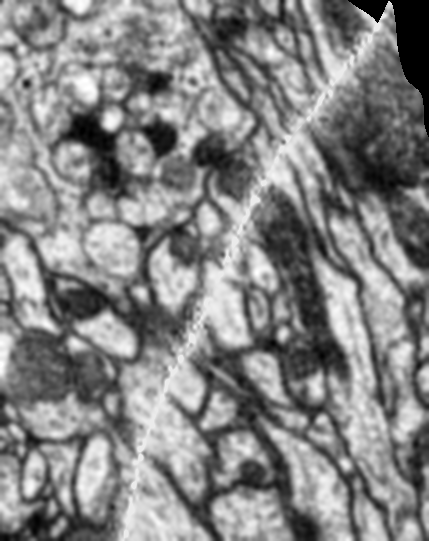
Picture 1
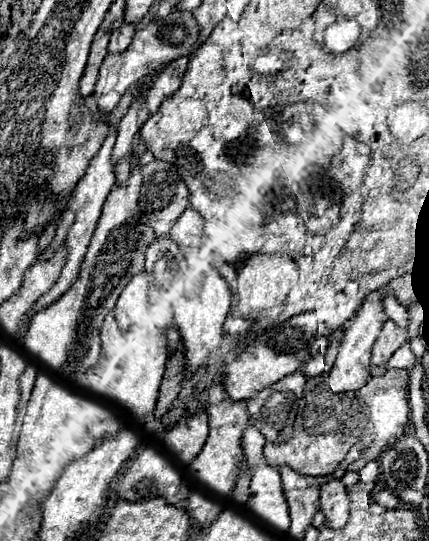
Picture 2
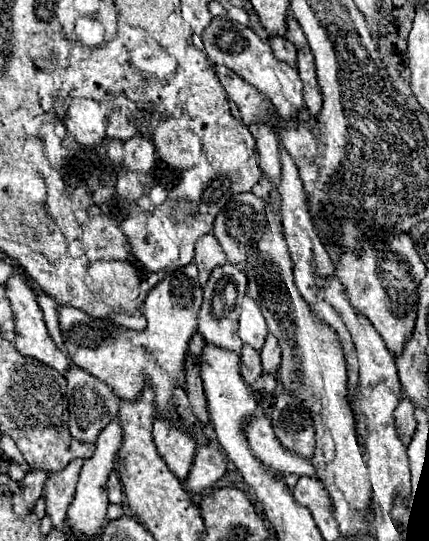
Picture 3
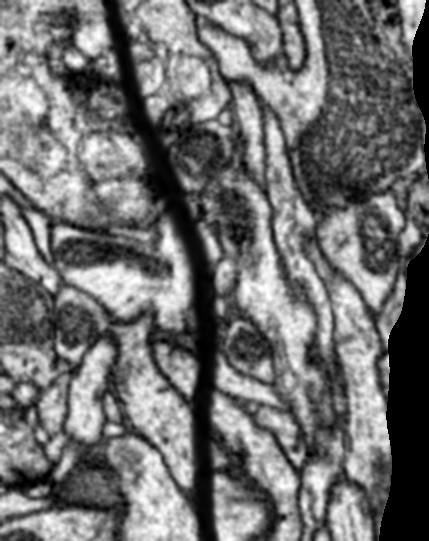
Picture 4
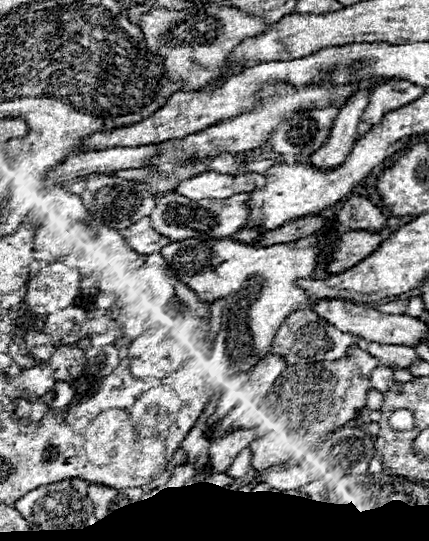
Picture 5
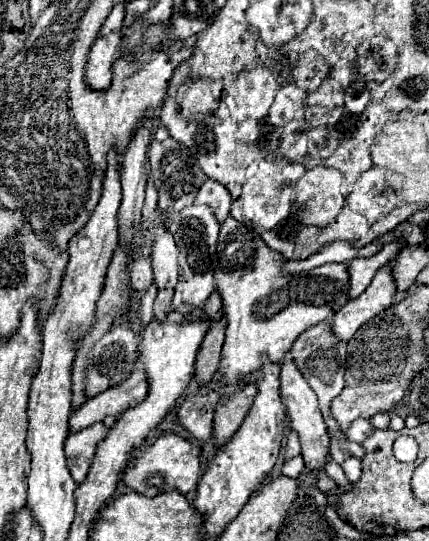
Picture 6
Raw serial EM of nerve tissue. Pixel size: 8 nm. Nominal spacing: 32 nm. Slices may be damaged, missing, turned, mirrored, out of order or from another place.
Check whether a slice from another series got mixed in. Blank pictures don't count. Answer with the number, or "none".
none

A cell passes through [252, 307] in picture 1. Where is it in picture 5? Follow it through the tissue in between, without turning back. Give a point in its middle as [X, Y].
[244, 183]

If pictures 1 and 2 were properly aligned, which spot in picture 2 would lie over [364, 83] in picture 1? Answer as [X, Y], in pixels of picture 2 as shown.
[43, 106]

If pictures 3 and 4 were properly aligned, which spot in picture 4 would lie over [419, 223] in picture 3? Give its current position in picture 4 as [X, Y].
[400, 177]

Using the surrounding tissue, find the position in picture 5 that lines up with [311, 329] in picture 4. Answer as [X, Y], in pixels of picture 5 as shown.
[280, 80]

